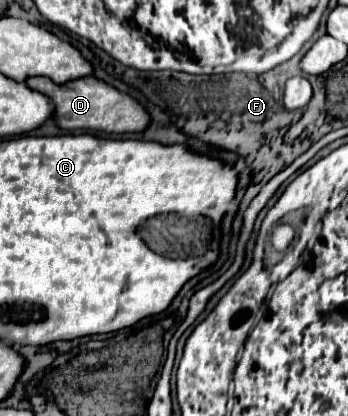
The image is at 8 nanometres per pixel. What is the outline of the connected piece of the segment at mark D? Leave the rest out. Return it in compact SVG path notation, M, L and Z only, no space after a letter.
M87 76L69 80L65 84L53 84L49 78L27 78L25 84L31 90L45 94L53 104L53 120L63 130L95 130L105 134L127 134L141 132L149 124L147 112L127 94L107 86L105 82Z

